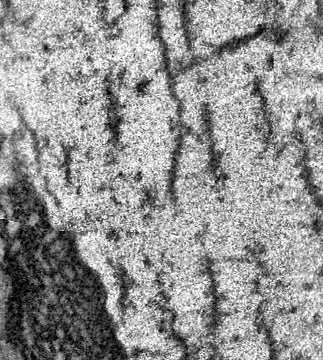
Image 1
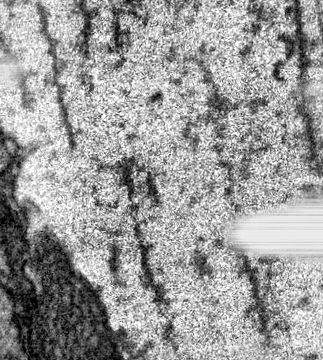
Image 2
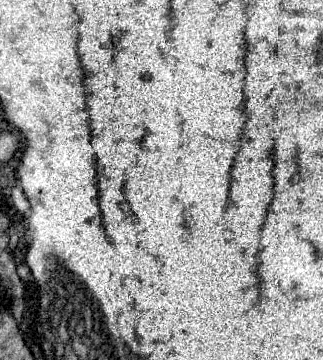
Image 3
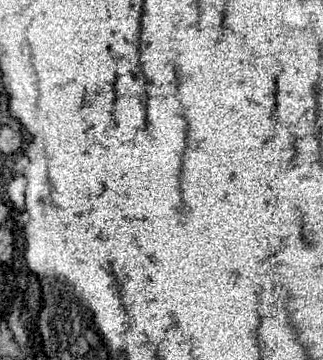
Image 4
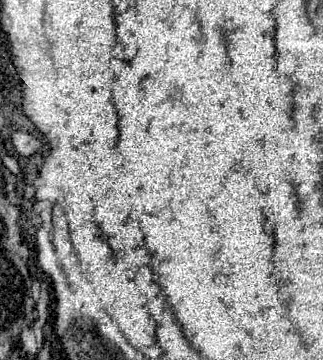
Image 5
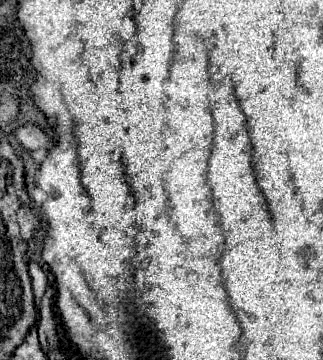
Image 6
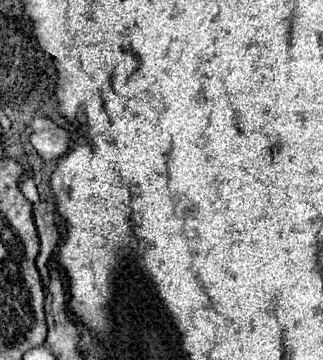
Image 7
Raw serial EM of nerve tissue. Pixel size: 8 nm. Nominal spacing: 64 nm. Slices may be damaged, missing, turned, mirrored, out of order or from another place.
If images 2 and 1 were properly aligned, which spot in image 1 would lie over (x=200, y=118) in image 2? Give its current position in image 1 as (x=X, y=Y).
(x=188, y=105)

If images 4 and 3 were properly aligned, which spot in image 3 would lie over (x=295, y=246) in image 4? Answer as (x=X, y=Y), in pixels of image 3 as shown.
(x=294, y=238)

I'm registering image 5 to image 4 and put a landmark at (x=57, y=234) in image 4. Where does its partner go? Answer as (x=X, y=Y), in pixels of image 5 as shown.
(x=64, y=239)

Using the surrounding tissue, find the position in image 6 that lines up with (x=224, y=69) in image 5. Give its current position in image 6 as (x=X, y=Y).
(x=228, y=74)

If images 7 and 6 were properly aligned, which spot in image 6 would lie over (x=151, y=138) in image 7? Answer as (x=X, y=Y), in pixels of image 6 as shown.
(x=144, y=134)

